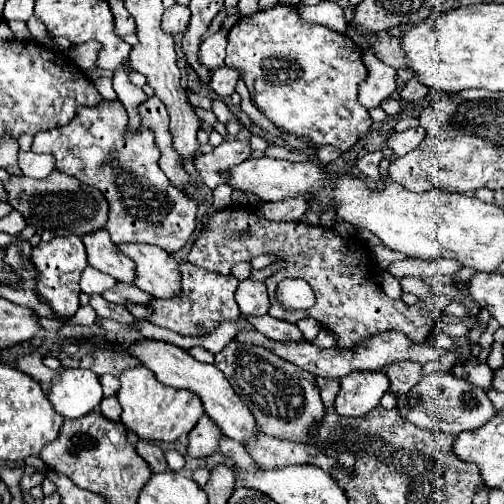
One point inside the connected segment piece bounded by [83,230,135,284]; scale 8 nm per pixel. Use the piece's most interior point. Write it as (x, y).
(100, 251)

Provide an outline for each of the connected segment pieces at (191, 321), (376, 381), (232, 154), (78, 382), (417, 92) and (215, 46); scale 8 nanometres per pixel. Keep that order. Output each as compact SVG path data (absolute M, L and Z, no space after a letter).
M181 264L181 286L183 292L177 298L171 300L153 300L151 308L153 308L153 316L151 322L169 330L175 330L179 334L185 336L201 336L201 334L209 334L211 330L215 330L219 326L219 322L223 318L235 320L241 316L237 304L235 304L235 290L239 286L239 280L235 276L215 276L213 272L207 272L203 268L195 268L193 264Z
M353 372L341 378L341 392L335 398L335 410L345 416L363 416L375 408L389 390L385 372Z
M221 142L219 146L215 146L209 154L201 154L195 158L195 170L201 176L203 184L209 186L211 190L217 188L219 184L227 184L231 176L231 168L241 164L243 160L247 160L251 154L249 142Z
M67 368L51 380L47 400L63 418L79 418L99 406L103 390L93 370Z
M409 80L405 86L403 86L403 90L399 92L399 96L401 96L401 100L407 100L407 102L415 102L415 100L421 100L425 94L427 94L427 86L423 86L423 84L419 84L419 80Z
M219 30L211 36L207 36L201 42L201 52L199 52L201 64L205 64L209 70L223 66L225 64L223 62L225 60L225 46L227 46L227 32L225 30Z

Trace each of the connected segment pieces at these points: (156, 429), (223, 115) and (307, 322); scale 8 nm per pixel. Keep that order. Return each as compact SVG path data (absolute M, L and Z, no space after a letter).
M135 366L121 374L121 388L117 392L119 404L123 406L121 422L127 430L135 432L143 440L175 442L179 436L193 430L193 426L203 416L203 406L199 396L195 396L193 392L167 388L165 384L159 384L153 376L155 374L145 366Z
M215 98L215 100L211 102L211 110L213 110L213 114L217 116L217 120L223 122L223 124L225 124L227 120L235 120L235 116L231 114L231 110L229 110L219 98Z
M301 318L301 320L297 320L297 326L303 332L303 336L307 336L307 340L313 340L321 330L321 326L313 318Z

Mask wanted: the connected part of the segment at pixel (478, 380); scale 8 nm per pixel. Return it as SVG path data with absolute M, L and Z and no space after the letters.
M469 354L465 356L461 362L453 364L453 374L459 378L469 380L471 384L489 390L491 388L491 380L493 380L493 370L487 366L487 362L479 362L477 356Z

